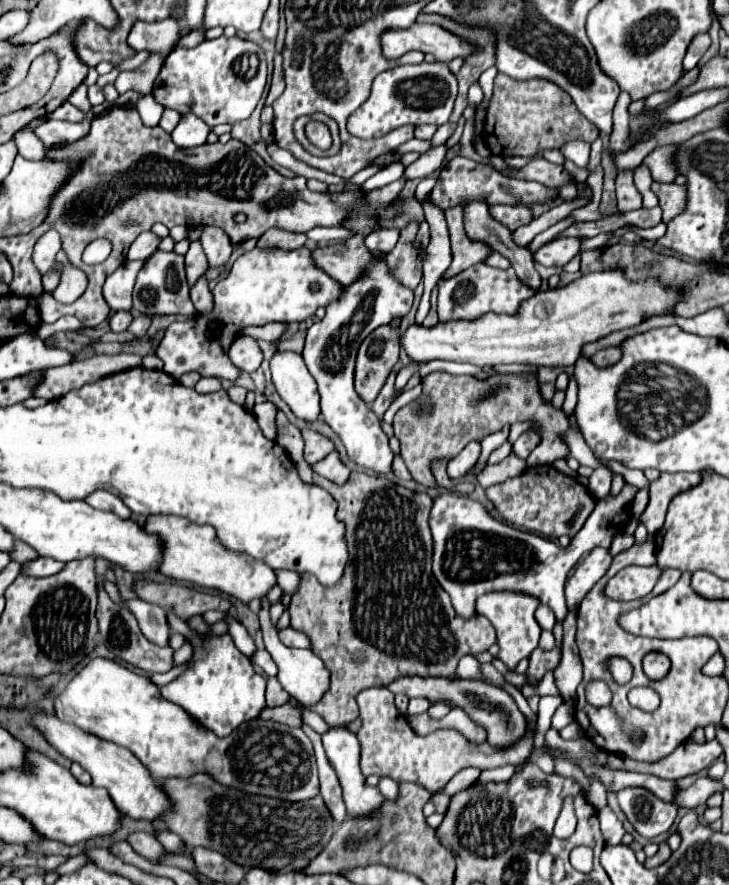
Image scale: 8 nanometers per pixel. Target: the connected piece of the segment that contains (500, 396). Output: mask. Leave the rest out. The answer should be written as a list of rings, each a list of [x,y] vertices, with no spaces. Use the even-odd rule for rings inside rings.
[[[430,373],[422,379],[422,395],[428,397],[434,403],[434,411],[422,417],[416,417],[412,407],[414,403],[402,407],[394,415],[394,423],[402,423],[402,459],[418,483],[426,487],[436,487],[436,481],[430,473],[430,463],[434,459],[452,459],[456,457],[462,447],[466,447],[470,441],[482,439],[488,433],[498,431],[506,423],[516,421],[528,421],[534,419],[542,425],[540,445],[530,453],[528,467],[536,465],[550,465],[556,459],[568,457],[568,447],[562,443],[560,433],[568,429],[568,419],[564,417],[562,409],[554,409],[552,403],[548,403],[538,387],[538,381],[528,375],[498,375],[490,377],[488,381],[478,381],[472,375],[450,375],[450,373]],[[410,447],[410,455],[404,453],[404,449]]]

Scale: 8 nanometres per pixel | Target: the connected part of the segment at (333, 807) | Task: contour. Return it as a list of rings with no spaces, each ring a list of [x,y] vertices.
[[[302,725],[302,731],[310,737],[312,745],[314,745],[314,753],[316,753],[316,759],[318,759],[318,771],[320,771],[320,795],[332,815],[332,819],[336,823],[342,823],[346,819],[346,807],[344,807],[344,801],[342,801],[342,789],[340,789],[340,783],[338,783],[338,777],[336,777],[336,771],[330,767],[330,761],[326,759],[326,753],[324,753],[324,747],[322,747],[322,741],[320,741],[320,735],[308,727],[308,725]]]

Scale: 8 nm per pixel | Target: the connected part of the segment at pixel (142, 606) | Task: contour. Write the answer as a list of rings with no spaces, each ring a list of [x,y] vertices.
[[[128,599],[124,601],[124,605],[128,607],[128,611],[132,611],[132,615],[136,617],[140,631],[158,647],[166,647],[168,645],[168,623],[166,623],[166,613],[162,607],[156,607],[152,603],[146,603],[142,599]]]

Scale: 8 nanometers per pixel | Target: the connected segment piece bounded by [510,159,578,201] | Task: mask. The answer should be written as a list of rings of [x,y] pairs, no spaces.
[[[536,159],[536,161],[528,163],[524,169],[512,169],[510,177],[526,177],[526,179],[534,179],[542,185],[550,185],[552,189],[558,189],[560,197],[564,197],[566,201],[570,201],[578,195],[578,190],[566,169],[560,165],[552,165],[544,159]]]

